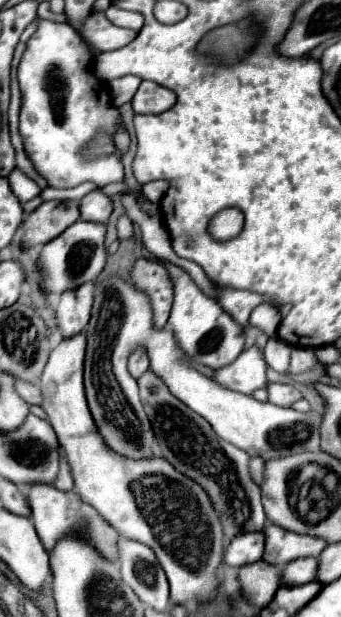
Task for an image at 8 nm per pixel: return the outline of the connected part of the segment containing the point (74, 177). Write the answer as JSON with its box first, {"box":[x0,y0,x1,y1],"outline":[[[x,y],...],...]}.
{"box":[19,21,123,189],"outline":[[[39,21],[39,29],[35,35],[27,41],[27,51],[19,63],[19,85],[23,95],[23,107],[21,107],[21,121],[19,121],[19,133],[25,145],[25,153],[29,155],[35,171],[47,181],[49,187],[55,189],[69,189],[77,187],[79,183],[91,181],[97,187],[105,187],[109,183],[121,183],[123,181],[123,165],[117,155],[99,157],[99,159],[85,159],[79,155],[79,149],[93,139],[93,135],[99,129],[115,129],[113,123],[119,119],[119,111],[111,103],[109,85],[107,81],[97,79],[89,69],[89,49],[83,45],[77,31],[73,31],[67,23],[55,23],[55,21]]]}

